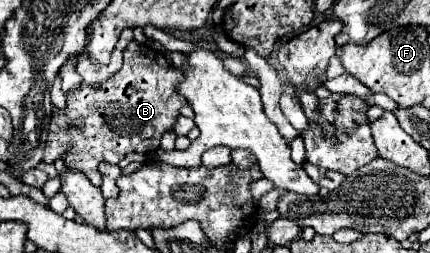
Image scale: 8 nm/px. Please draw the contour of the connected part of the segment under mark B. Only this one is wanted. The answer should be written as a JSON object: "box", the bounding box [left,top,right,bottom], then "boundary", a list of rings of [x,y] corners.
{"box":[44,40,186,186],"boundary":[[[132,40],[124,52],[124,66],[100,84],[80,84],[66,94],[66,110],[54,110],[49,124],[49,134],[44,149],[44,162],[54,164],[58,158],[64,160],[74,172],[82,172],[94,186],[102,186],[98,164],[110,162],[118,164],[126,154],[140,152],[148,154],[160,148],[160,138],[164,132],[170,132],[180,108],[186,100],[176,92],[180,72],[168,62],[168,58],[156,52],[152,46]]]}

